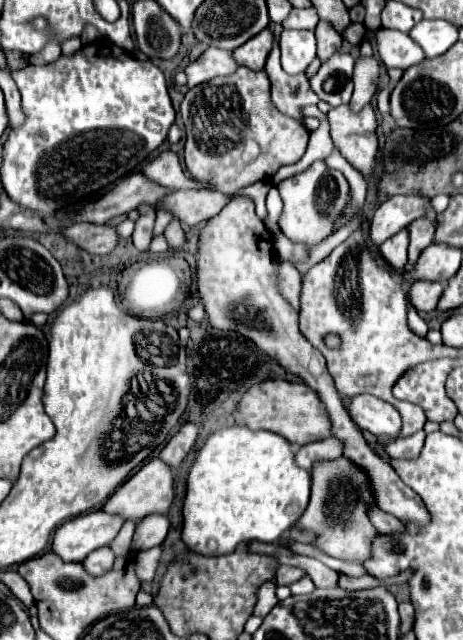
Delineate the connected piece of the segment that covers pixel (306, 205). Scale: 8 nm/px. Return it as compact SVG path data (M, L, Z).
M322 160L314 162L308 170L278 182L278 192L284 202L284 212L280 216L282 234L294 244L316 246L332 232L336 232L336 222L344 214L344 208L350 200L350 184L344 174L326 168Z

